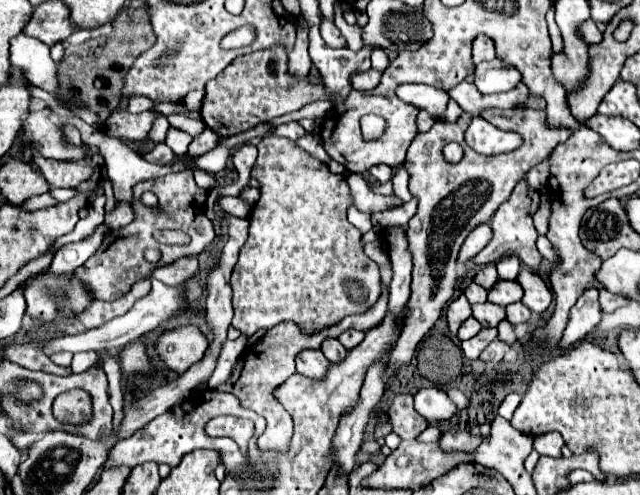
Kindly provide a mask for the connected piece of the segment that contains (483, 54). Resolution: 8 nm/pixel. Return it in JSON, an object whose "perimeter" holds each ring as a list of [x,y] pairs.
{"perimeter":[[[479,35],[472,45],[473,63],[477,65],[482,61],[490,61],[496,57],[494,42],[485,35]]]}

